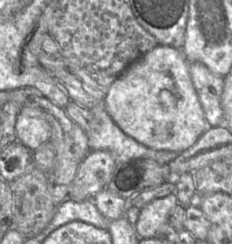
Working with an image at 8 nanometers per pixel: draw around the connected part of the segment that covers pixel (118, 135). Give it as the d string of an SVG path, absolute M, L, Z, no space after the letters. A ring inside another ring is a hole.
M104 100L93 107L91 112L93 122L85 132L90 150L108 151L116 163L132 159L152 159L160 164L168 164L178 157L177 152L151 149L125 134L106 111Z

